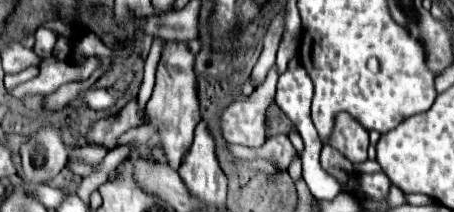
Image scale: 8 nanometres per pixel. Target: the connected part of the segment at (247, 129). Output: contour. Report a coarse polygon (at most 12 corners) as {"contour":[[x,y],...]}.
{"contour":[[278,73],[222,113],[228,143],[260,147],[264,113],[274,99]]}

